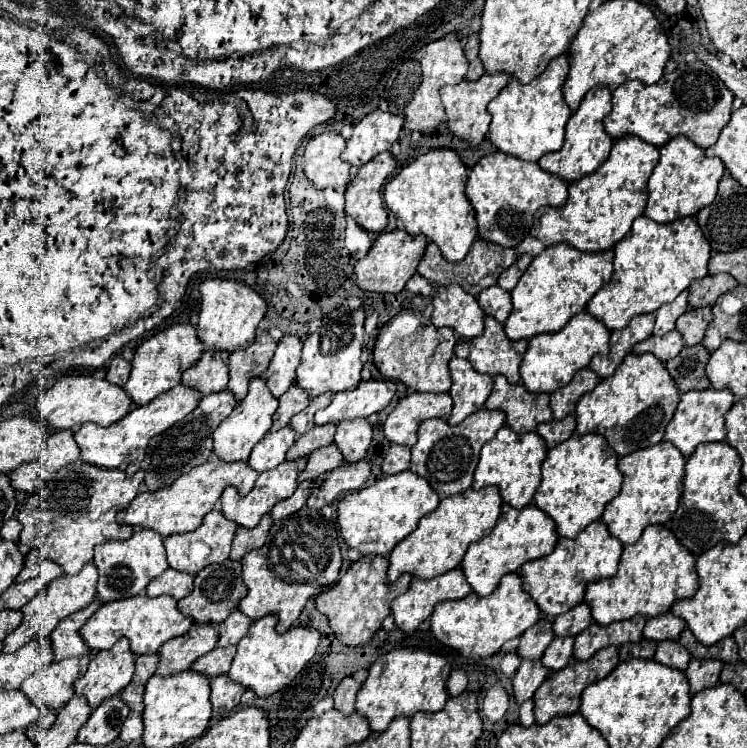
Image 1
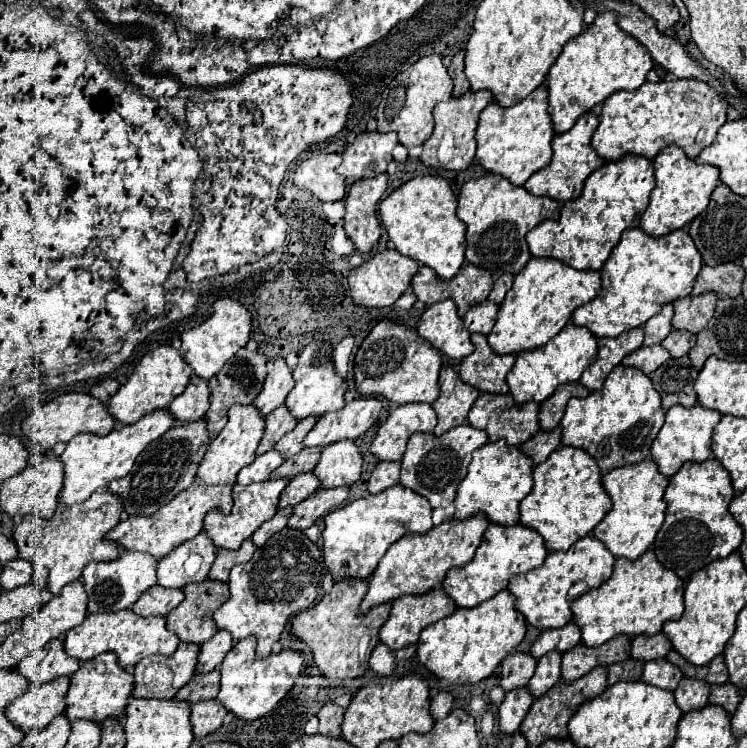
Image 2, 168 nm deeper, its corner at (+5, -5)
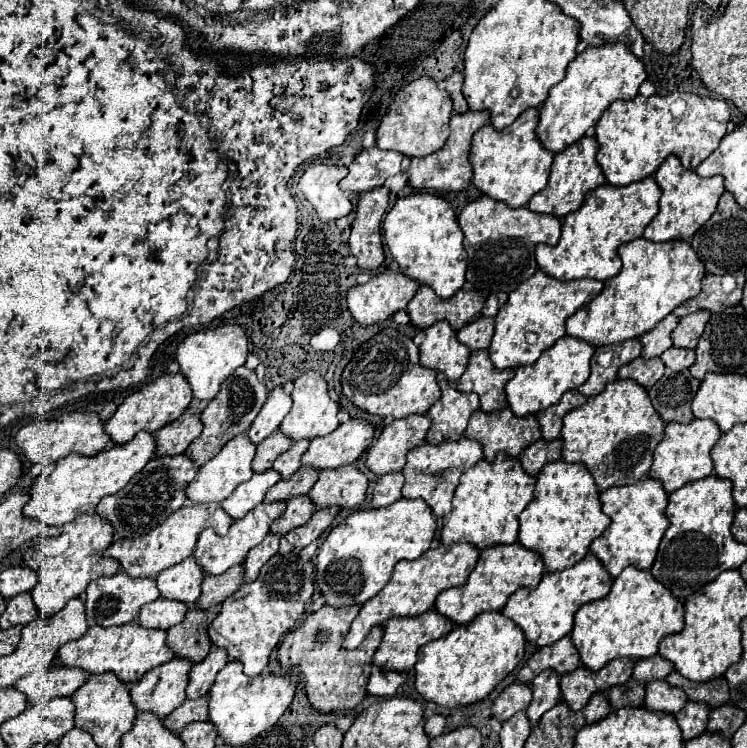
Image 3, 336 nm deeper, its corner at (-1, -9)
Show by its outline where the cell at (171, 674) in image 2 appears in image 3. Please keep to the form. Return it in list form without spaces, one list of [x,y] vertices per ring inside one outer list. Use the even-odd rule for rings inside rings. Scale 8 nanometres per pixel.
[[[174,658],[160,664],[156,670],[148,670],[148,674],[144,674],[144,678],[134,682],[130,688],[138,712],[150,710],[160,718],[166,718],[174,708],[178,708],[186,700],[190,668],[192,662]]]

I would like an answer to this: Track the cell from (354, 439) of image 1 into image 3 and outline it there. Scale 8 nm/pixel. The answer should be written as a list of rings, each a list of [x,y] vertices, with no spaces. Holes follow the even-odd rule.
[[[354,464],[342,466],[340,470],[322,470],[318,482],[310,490],[310,498],[316,504],[316,508],[326,508],[326,506],[340,506],[340,508],[356,508],[362,504],[368,488],[368,478],[364,472],[360,472]]]

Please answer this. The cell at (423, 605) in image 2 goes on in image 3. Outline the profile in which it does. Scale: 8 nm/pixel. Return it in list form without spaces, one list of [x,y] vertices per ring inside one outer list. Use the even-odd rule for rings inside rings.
[[[434,608],[426,610],[420,616],[408,616],[408,618],[390,618],[384,626],[384,638],[374,654],[374,664],[380,668],[388,668],[388,670],[412,670],[416,664],[416,654],[418,648],[424,646],[426,642],[432,642],[444,634],[448,634],[454,628],[452,622],[448,622],[448,618],[442,618],[442,614],[436,614]]]

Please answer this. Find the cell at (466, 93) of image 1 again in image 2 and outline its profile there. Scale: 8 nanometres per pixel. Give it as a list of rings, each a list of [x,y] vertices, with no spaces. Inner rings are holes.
[[[482,90],[482,92],[468,92],[460,98],[450,98],[446,102],[440,102],[436,108],[434,108],[434,120],[436,120],[436,126],[434,126],[434,132],[432,132],[432,138],[428,138],[424,142],[424,150],[420,154],[420,162],[428,168],[434,168],[434,170],[466,170],[472,160],[474,160],[474,154],[476,154],[476,140],[474,140],[474,134],[476,134],[476,124],[478,124],[478,116],[480,112],[490,104],[492,100],[492,94],[488,90]]]

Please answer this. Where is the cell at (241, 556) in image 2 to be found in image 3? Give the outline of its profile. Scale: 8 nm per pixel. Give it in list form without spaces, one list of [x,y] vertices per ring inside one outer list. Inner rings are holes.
[[[244,564],[232,566],[232,570],[224,574],[208,574],[202,582],[202,594],[196,600],[196,606],[200,608],[210,608],[220,602],[224,602],[228,596],[232,596],[236,590],[240,590],[244,578]]]

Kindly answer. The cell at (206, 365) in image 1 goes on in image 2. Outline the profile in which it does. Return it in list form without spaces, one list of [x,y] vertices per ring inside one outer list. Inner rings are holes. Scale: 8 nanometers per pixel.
[[[192,376],[184,394],[174,398],[174,402],[168,406],[168,412],[176,420],[176,426],[196,422],[196,420],[204,418],[204,414],[210,406],[208,398],[210,398],[208,382],[202,382],[202,380]]]

